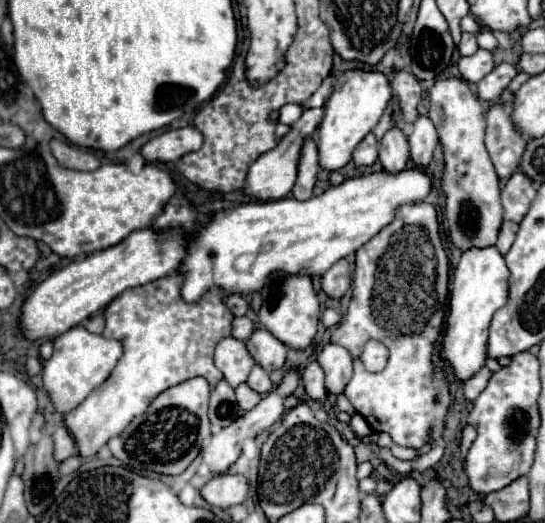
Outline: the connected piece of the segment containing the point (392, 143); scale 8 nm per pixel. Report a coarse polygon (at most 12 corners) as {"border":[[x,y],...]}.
{"border":[[400,128],[380,140],[380,162],[386,172],[408,164],[408,140]]}

